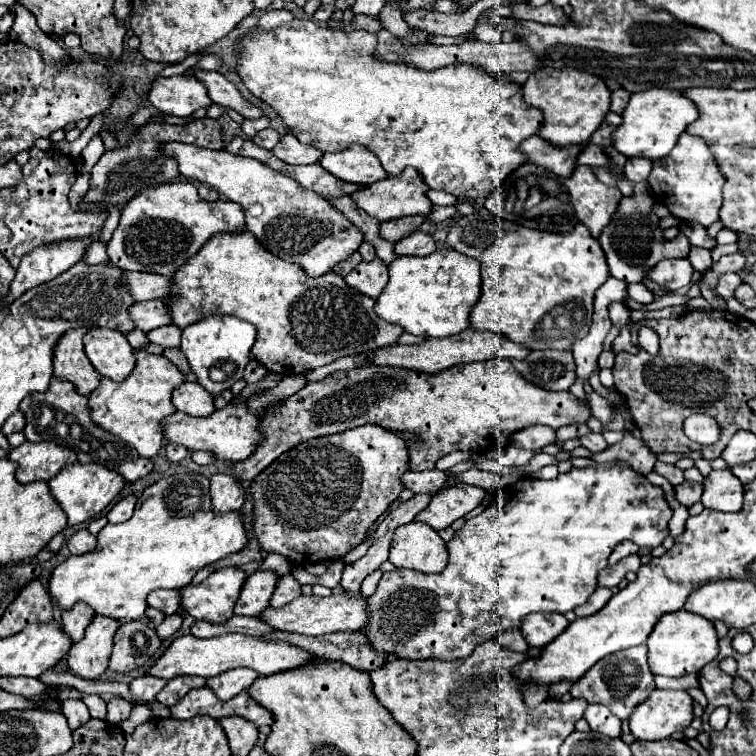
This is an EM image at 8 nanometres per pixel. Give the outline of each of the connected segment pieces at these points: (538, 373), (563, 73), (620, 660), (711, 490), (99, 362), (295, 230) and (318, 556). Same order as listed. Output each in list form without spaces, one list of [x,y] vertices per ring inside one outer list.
[[[531,351],[529,357],[513,361],[513,367],[527,381],[547,391],[569,391],[577,379],[571,351]]]
[[[571,67],[537,69],[523,83],[523,97],[527,103],[531,103],[533,107],[539,107],[543,111],[545,121],[541,125],[539,135],[543,139],[547,139],[547,143],[553,143],[557,147],[587,143],[589,137],[605,121],[605,115],[609,113],[609,105],[611,105],[611,89],[605,85],[603,79],[599,79],[597,75],[591,75],[587,71],[575,71]]]
[[[637,645],[631,649],[623,649],[617,653],[611,653],[603,657],[595,667],[591,667],[579,681],[573,683],[571,695],[575,699],[585,699],[587,703],[601,703],[605,705],[613,715],[621,717],[621,721],[627,721],[633,713],[633,709],[651,695],[655,689],[655,681],[651,675],[651,669],[647,667],[647,645]]]
[[[729,469],[723,471],[711,471],[705,477],[705,489],[701,497],[703,505],[707,509],[735,513],[743,507],[743,485],[735,475],[731,475]]]
[[[89,329],[83,337],[93,367],[113,381],[123,381],[135,367],[135,349],[117,329]]]
[[[165,143],[163,151],[177,159],[183,177],[199,179],[223,193],[229,201],[237,201],[245,211],[247,229],[259,243],[275,257],[297,263],[311,277],[329,273],[363,243],[363,233],[347,217],[333,215],[339,211],[327,199],[255,159],[185,143]]]
[[[361,425],[343,433],[309,439],[283,453],[253,483],[255,499],[255,535],[267,553],[285,555],[299,565],[335,559],[357,547],[369,527],[389,509],[389,505],[403,491],[401,475],[409,469],[409,447],[399,433],[381,429],[379,425]]]

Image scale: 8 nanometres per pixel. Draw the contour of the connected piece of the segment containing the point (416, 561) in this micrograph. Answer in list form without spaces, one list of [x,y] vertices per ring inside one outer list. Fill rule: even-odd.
[[[405,523],[395,531],[389,549],[389,561],[421,573],[441,573],[447,565],[449,551],[435,529],[425,523]]]

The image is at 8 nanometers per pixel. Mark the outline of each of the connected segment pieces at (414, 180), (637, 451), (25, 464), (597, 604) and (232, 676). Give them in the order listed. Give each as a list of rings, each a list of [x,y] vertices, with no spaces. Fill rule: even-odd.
[[[407,167],[401,175],[397,177],[387,177],[383,181],[377,181],[361,191],[355,191],[353,201],[357,203],[357,207],[361,207],[367,215],[379,219],[379,221],[389,221],[389,219],[401,219],[407,215],[429,215],[433,209],[433,203],[427,197],[429,187],[423,183],[423,177],[419,175],[419,171]]]
[[[625,433],[625,437],[615,443],[609,445],[607,449],[593,453],[591,459],[595,463],[605,463],[605,461],[625,461],[629,463],[635,471],[647,475],[649,471],[653,471],[655,463],[657,463],[657,455],[637,437],[633,437],[631,433]]]
[[[25,441],[23,445],[11,449],[9,459],[19,465],[17,481],[31,483],[31,481],[49,481],[65,465],[75,463],[77,455],[73,449],[61,447],[53,441],[39,441],[39,443]]]
[[[599,587],[599,589],[591,595],[591,599],[587,599],[587,603],[583,603],[583,607],[577,607],[577,609],[575,609],[575,615],[577,615],[577,617],[589,617],[589,615],[601,611],[611,597],[613,597],[613,591],[611,591],[611,589]]]
[[[231,669],[231,671],[225,671],[223,675],[207,679],[207,687],[221,701],[229,701],[235,695],[239,695],[243,689],[247,689],[257,677],[259,675],[255,675],[255,671],[251,671],[251,669]]]

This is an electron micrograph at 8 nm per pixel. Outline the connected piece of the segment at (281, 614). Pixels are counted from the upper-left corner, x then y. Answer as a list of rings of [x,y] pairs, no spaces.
[[[337,593],[331,597],[315,597],[315,595],[301,595],[299,599],[291,601],[289,605],[281,609],[265,609],[261,615],[271,627],[287,633],[299,633],[299,635],[327,635],[337,631],[361,631],[369,621],[367,611],[367,597],[365,595],[347,595]]]

